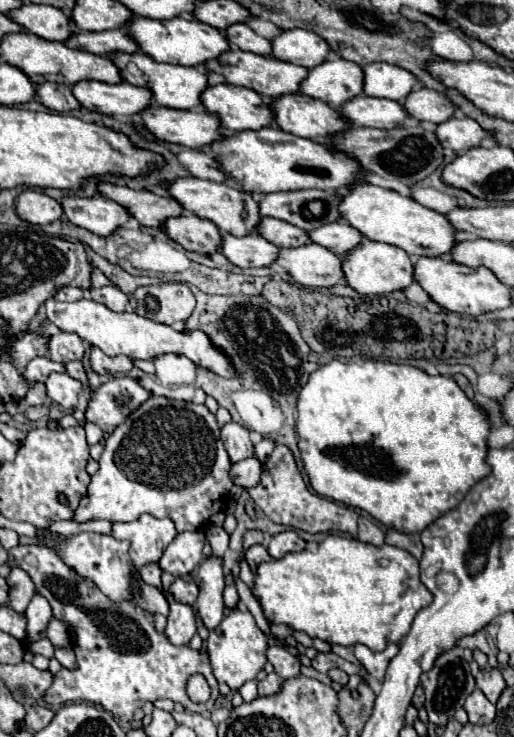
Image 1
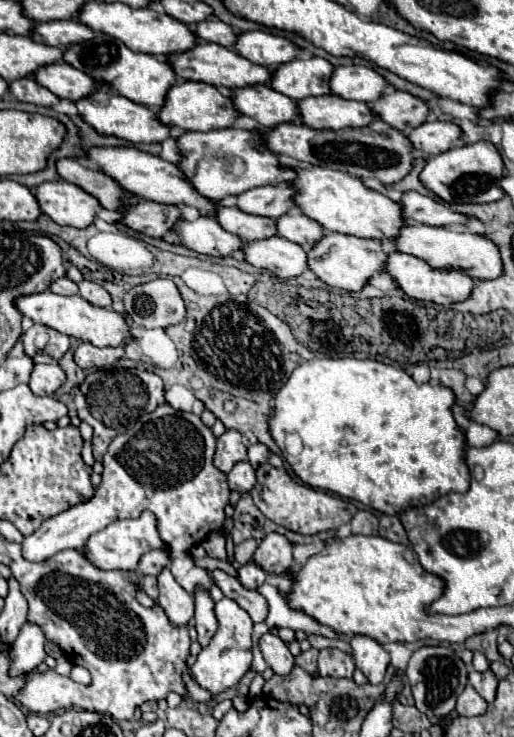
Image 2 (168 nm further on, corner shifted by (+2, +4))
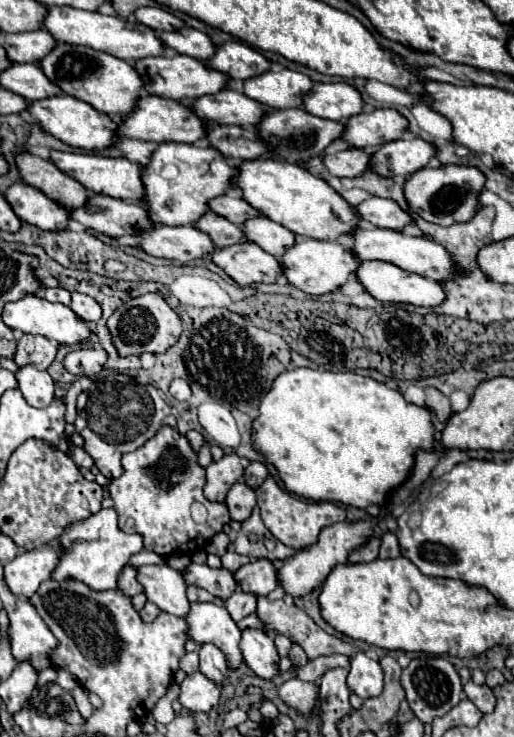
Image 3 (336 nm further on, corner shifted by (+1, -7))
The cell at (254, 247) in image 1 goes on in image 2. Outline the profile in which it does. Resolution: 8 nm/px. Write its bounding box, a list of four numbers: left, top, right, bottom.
[174,218,244,258]

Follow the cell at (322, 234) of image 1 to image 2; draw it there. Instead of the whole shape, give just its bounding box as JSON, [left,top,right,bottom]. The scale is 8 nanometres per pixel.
[276,212,324,248]

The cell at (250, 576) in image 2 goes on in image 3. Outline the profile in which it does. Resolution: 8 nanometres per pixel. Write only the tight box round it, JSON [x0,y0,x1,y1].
[225,591,257,623]

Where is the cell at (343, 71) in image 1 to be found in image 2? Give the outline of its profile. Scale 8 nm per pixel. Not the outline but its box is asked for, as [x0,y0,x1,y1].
[270,58,334,100]

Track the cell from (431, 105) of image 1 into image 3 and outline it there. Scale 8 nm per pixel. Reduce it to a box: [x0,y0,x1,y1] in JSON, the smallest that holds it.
[341,109,407,149]

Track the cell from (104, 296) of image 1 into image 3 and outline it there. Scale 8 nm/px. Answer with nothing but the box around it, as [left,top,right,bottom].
[71,293,101,323]

